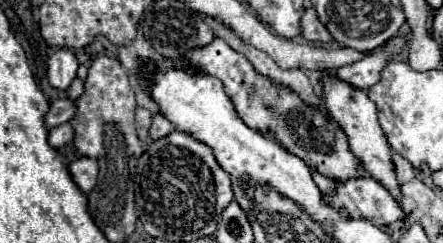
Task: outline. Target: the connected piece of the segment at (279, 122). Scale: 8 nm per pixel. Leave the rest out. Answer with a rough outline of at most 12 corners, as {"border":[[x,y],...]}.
{"border":[[216,37],[188,51],[248,127],[312,171],[358,177],[342,127]]}

